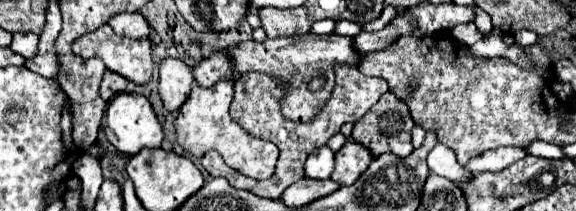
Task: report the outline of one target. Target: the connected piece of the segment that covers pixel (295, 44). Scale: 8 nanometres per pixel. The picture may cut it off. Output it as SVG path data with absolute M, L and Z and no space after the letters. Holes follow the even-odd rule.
M306 33L304 37L276 37L266 39L262 43L258 41L242 41L226 49L230 55L230 61L234 63L234 71L244 75L248 71L260 71L274 77L280 77L288 81L288 95L282 101L282 115L296 123L308 123L314 119L314 115L322 109L326 99L330 97L334 89L334 65L352 65L356 67L362 61L362 55L352 49L352 37L340 37L340 35L312 35ZM316 75L326 75L324 89L310 91L308 81Z

